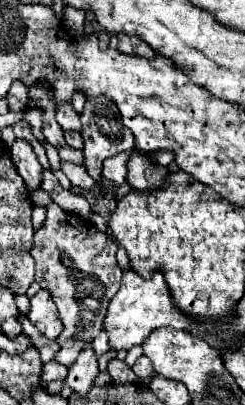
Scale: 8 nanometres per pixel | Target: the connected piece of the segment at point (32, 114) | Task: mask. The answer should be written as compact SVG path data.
M27 107L23 111L23 121L29 123L33 137L41 143L45 143L45 135L43 135L43 111L39 107Z

